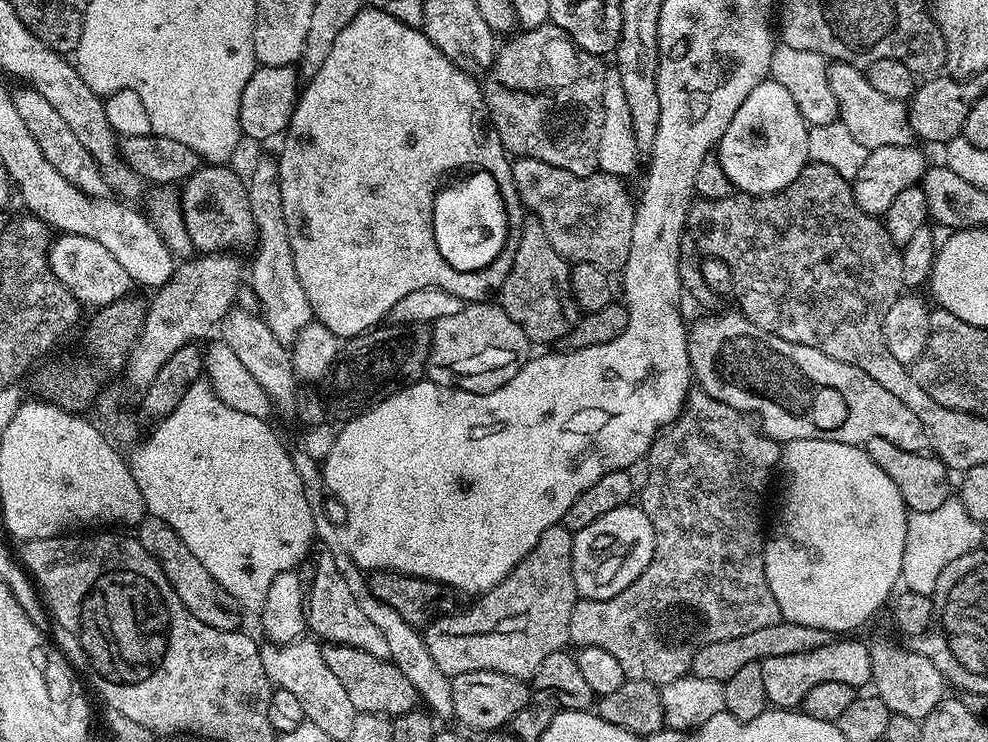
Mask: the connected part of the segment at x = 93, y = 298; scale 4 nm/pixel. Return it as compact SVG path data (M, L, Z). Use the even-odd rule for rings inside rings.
M78 234L57 235L48 250L48 266L54 278L58 278L58 282L62 282L62 286L66 286L81 305L92 304L93 309L113 304L115 300L129 295L134 288L130 274L126 274L126 270L122 270L122 265L114 259L114 254L110 254L106 246L94 242L94 238Z

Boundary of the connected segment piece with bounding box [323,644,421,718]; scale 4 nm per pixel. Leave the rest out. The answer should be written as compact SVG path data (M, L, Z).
M328 644L323 649L323 654L326 666L330 666L330 671L337 676L338 682L342 682L342 690L346 690L346 698L354 702L357 713L375 712L385 718L395 718L417 711L421 696L398 666L388 660L374 658L374 654L366 654L366 650L345 644Z

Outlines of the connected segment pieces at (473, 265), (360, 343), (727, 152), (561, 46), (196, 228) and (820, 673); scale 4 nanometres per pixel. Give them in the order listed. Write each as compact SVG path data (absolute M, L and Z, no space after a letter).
M478 170L436 193L432 212L435 241L439 253L449 264L463 272L485 268L501 252L508 233L508 209L501 198L496 179L488 172Z
M410 324L403 329L404 340L392 326L380 326L371 334L353 336L339 349L339 356L326 377L332 389L326 392L326 408L347 422L375 404L381 404L401 388L416 383L427 373L432 356L432 329L426 324Z
M766 79L750 90L746 102L738 106L738 114L730 118L718 145L720 168L737 193L769 196L781 192L809 163L808 130L794 98L790 98L790 90Z
M549 22L541 28L529 28L519 33L521 36L510 41L509 44L499 45L496 61L488 69L482 80L482 91L486 101L486 112L490 117L490 124L496 127L495 135L501 144L504 145L505 152L513 157L525 156L526 158L538 158L538 162L546 162L550 166L558 166L562 170L570 170L570 174L575 176L592 176L598 169L596 166L596 155L598 154L598 138L602 138L602 90L604 89L604 74L606 71L605 61L601 57L590 54L582 50L571 40L566 33L555 24Z
M202 166L193 176L183 181L182 188L184 193L178 199L178 204L183 211L186 230L197 253L223 252L235 249L235 244L251 245L256 240L256 223L250 210L248 185L232 166Z
M832 638L809 652L759 661L769 705L776 710L799 709L806 690L822 682L846 682L846 686L863 689L863 684L867 685L872 678L872 650L867 643L852 639L856 638Z

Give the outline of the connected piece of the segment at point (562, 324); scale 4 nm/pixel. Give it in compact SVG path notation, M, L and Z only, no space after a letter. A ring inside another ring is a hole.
M539 222L525 223L522 242L518 242L518 250L514 253L514 266L510 266L510 274L506 274L506 282L502 282L498 293L498 303L500 307L506 310L506 314L510 314L510 318L514 318L514 322L518 322L518 326L522 326L526 338L533 345L548 344L544 346L552 346L555 345L552 344L555 340L556 343L563 341L564 336L576 323L578 309L570 286L571 273L569 261L561 258L558 250L554 250L554 246L550 246L550 238L546 238ZM560 304L564 304L564 306L570 304L570 318L562 316L562 306Z

